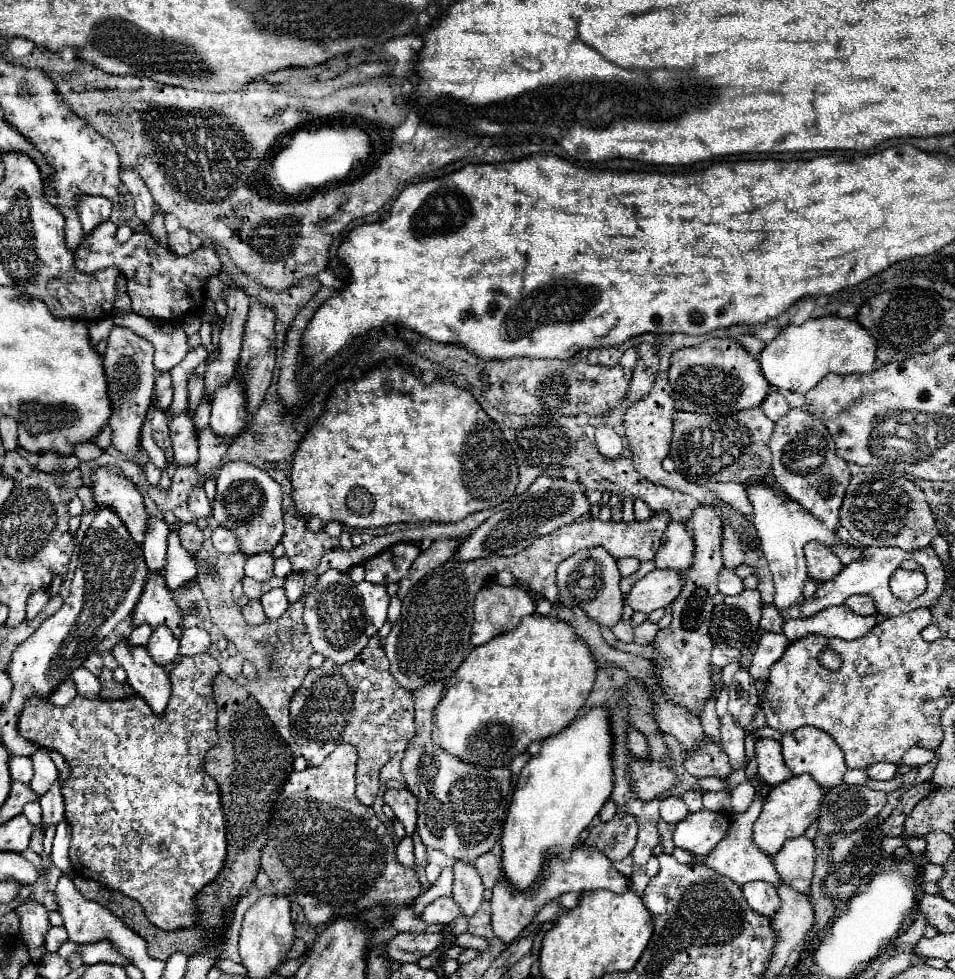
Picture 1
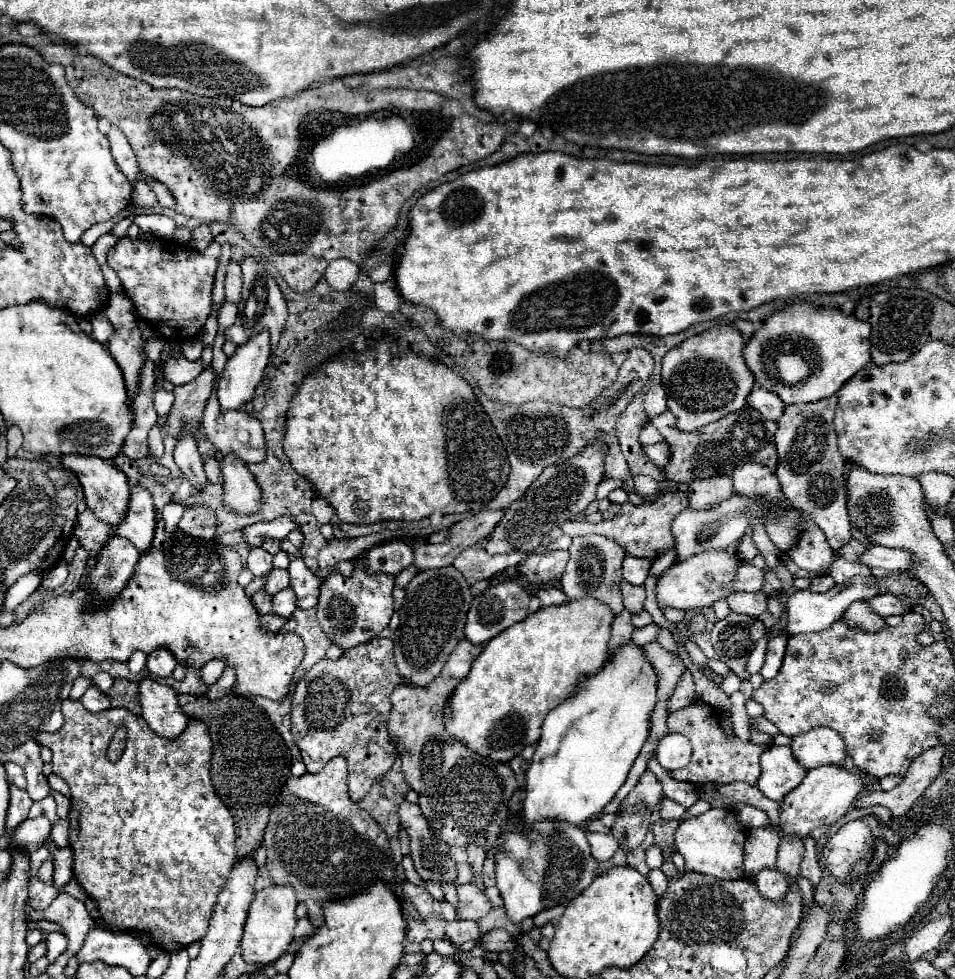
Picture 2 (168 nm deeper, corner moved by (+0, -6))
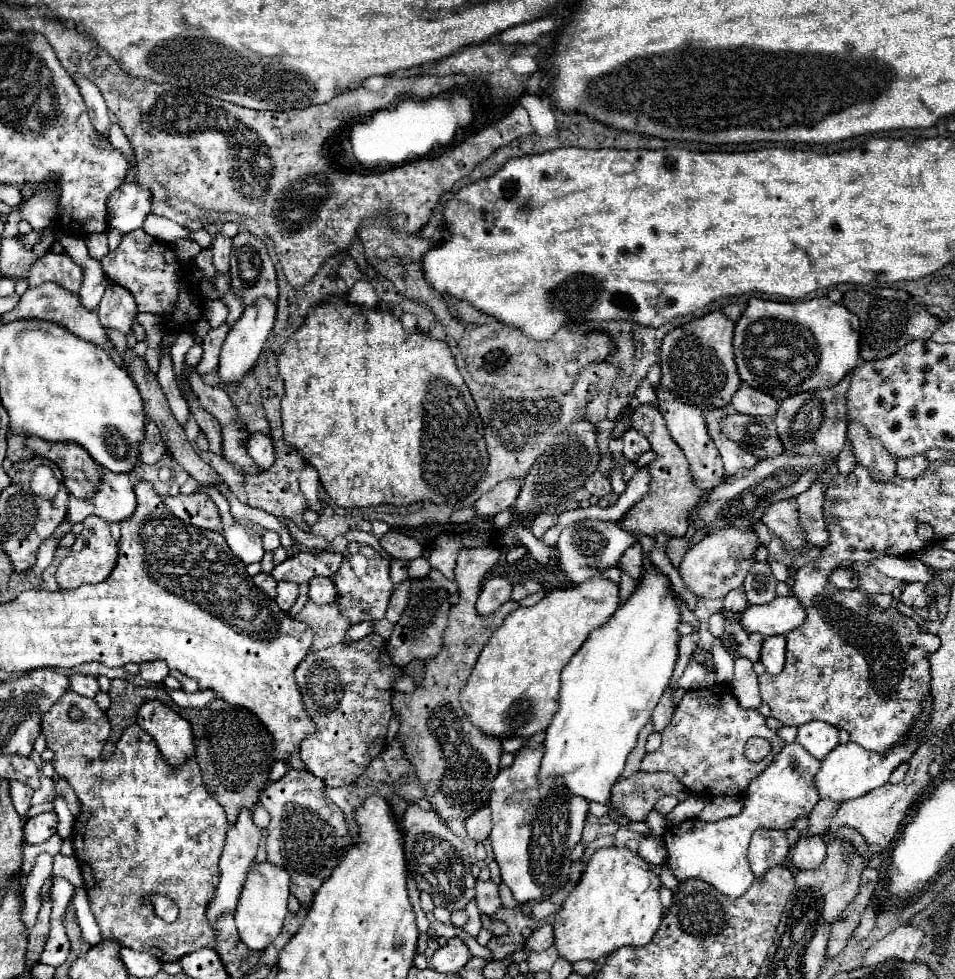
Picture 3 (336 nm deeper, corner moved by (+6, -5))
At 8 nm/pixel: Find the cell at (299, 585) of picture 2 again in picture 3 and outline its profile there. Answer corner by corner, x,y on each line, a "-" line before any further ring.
314,578
310,580
310,600
316,604
336,604
338,590
330,578

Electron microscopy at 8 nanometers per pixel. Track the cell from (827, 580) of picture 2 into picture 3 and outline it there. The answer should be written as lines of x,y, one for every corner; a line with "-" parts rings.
840,566
840,568
836,568
832,574
830,574
830,582
836,586
836,588
840,588
840,590
856,590
858,588
858,584
860,584
860,580
858,580
858,574
850,568
844,568
844,566

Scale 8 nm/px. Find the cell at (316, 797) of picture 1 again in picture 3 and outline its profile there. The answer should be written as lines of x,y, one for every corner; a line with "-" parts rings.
290,768
278,782
268,784
260,796
260,802
272,816
266,828
268,860
284,866
290,872
290,892
300,900
302,906
308,908
322,880
338,866
342,850
352,846
344,814
336,804
332,804
330,798
326,798
322,780
310,776
306,770
294,768

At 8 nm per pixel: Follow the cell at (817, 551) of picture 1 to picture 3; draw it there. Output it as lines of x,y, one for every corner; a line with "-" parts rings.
786,498
780,502
774,502
766,508
762,522
782,540
788,548
800,548
804,546
804,532
798,524
798,504
796,498

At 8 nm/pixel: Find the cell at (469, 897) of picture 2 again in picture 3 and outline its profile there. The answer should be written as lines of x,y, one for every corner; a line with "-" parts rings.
492,880
476,882
476,900
478,900
478,908
484,914
494,914
498,908
502,908
502,900
498,894
498,884
494,884

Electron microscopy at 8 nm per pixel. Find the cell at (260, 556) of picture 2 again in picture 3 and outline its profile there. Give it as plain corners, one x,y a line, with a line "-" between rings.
200,488
202,492
208,492
208,496
214,500
214,504
220,510
220,518
222,518
222,536
228,542
230,550
244,562
244,564
252,564
252,562
260,562
264,556
264,548
262,548
262,540
260,536
254,532
252,526
242,526
238,524
232,514
230,514
230,504
228,500
212,488

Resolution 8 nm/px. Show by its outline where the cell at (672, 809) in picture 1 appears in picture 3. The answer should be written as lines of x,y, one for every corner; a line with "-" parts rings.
662,796
662,798
656,802
654,808
656,808
660,814
668,814
668,812
674,810
676,804
678,804
678,800
676,800
674,796

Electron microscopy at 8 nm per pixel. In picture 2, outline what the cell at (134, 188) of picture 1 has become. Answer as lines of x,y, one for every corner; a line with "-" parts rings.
112,127
108,131
108,139
110,139
112,155
114,155
114,161
116,161
118,169
126,175
126,179
128,179
130,185
136,185
140,169
138,169
138,161
136,161
136,155
132,153
130,143
126,141
126,137
116,127

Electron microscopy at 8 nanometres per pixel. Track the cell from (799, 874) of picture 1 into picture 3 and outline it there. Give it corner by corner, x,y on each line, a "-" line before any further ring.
802,836
788,852
788,858
798,870
814,870
826,858
824,836

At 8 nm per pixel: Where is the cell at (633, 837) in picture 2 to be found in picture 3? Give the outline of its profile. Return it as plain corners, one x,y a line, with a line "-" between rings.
636,772
630,778
618,780
618,784
612,788
610,804
612,808
618,808
620,816
640,822
654,808
658,798
666,794
676,796
680,802
690,796
690,792
672,772

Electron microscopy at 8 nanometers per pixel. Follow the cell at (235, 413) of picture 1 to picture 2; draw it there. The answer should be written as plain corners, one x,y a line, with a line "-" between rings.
260,333
258,337
252,337
248,345
236,349
236,353
228,359
218,383
218,401
222,411
242,409
242,405
252,399
252,393
262,381
268,357
268,333

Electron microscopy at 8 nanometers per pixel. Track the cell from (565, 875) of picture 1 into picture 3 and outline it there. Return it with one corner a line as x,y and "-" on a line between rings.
544,744
536,748
522,746
514,756
514,764
500,770
492,782
490,844
502,880
518,902
552,898
568,884
568,854
580,842
588,814
588,800
568,792
562,778
550,776
544,782
538,780
542,754

